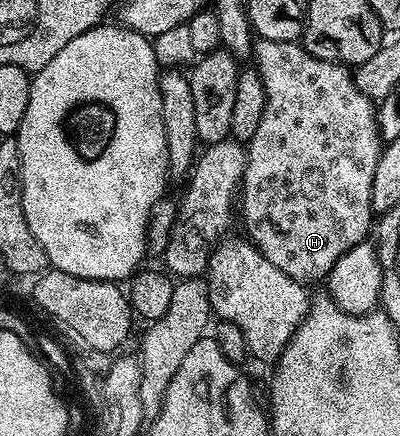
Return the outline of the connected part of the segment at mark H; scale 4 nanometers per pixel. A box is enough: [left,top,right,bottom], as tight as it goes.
[238,39,382,286]

